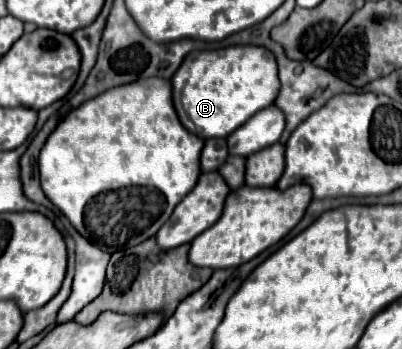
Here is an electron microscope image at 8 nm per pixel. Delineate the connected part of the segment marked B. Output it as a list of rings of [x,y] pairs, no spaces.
[[[228,46],[222,50],[194,50],[190,52],[178,72],[172,78],[174,86],[174,106],[180,116],[180,122],[184,128],[200,138],[226,138],[236,128],[240,128],[250,116],[254,116],[258,110],[268,108],[274,104],[278,92],[280,92],[280,80],[278,80],[278,64],[272,50],[264,46]]]

